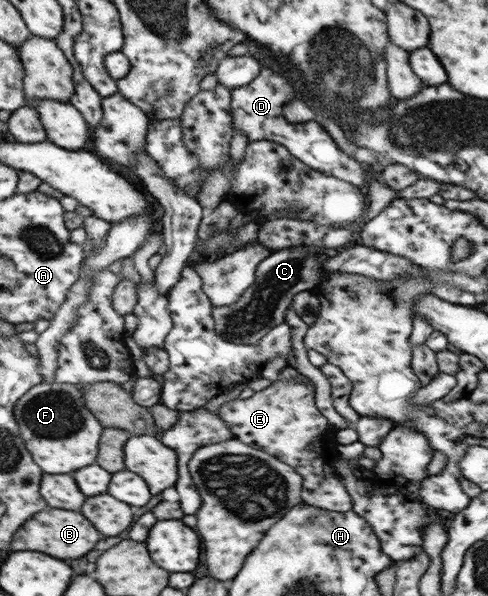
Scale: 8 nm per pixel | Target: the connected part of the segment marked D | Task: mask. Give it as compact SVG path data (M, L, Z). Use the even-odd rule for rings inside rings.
M263 67L255 80L250 84L233 89L230 92L231 128L245 133L249 142L268 140L281 144L295 159L303 162L307 167L333 176L339 180L363 186L366 168L359 166L356 160L350 158L340 150L333 138L327 134L322 124L315 120L305 123L291 123L284 118L283 107L296 96L293 86L285 77L275 73L269 67Z

